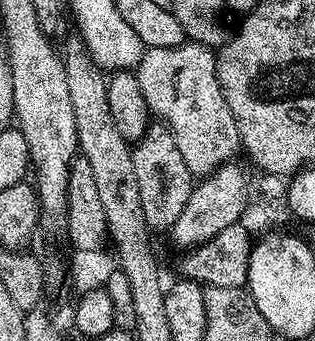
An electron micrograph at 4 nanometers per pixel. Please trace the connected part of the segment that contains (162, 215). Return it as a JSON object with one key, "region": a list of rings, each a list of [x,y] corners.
{"region":[[[162,122],[148,123],[145,134],[132,147],[133,170],[137,174],[137,190],[141,198],[141,210],[145,214],[148,229],[163,228],[169,230],[181,218],[185,202],[189,202],[193,177],[170,128]]]}

